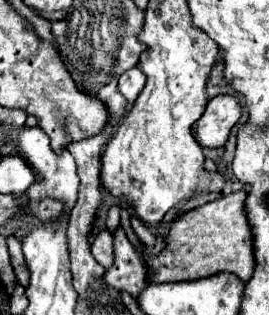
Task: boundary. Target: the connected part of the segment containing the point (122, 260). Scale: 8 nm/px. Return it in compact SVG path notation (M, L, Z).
M118 228L118 232L114 234L114 248L116 248L116 260L114 266L106 272L106 284L138 298L140 292L150 284L146 264L128 242L122 228Z

